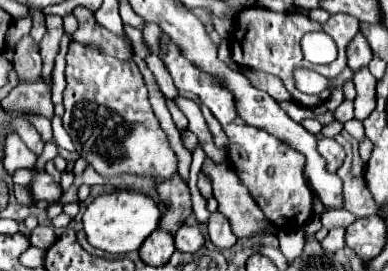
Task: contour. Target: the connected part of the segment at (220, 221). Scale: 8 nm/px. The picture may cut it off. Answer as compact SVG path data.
M221 211L211 213L211 217L209 217L209 221L207 221L207 227L209 227L211 243L213 243L217 249L229 249L229 247L235 245L237 237L233 235L231 223L227 221L227 217L225 217Z

